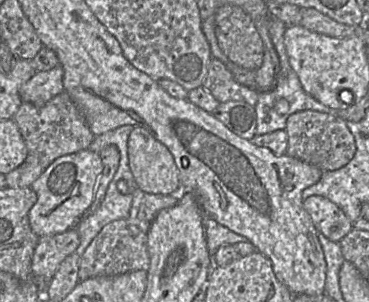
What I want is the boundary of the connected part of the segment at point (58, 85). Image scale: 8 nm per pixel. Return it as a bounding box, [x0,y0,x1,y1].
[19,64,64,106]

